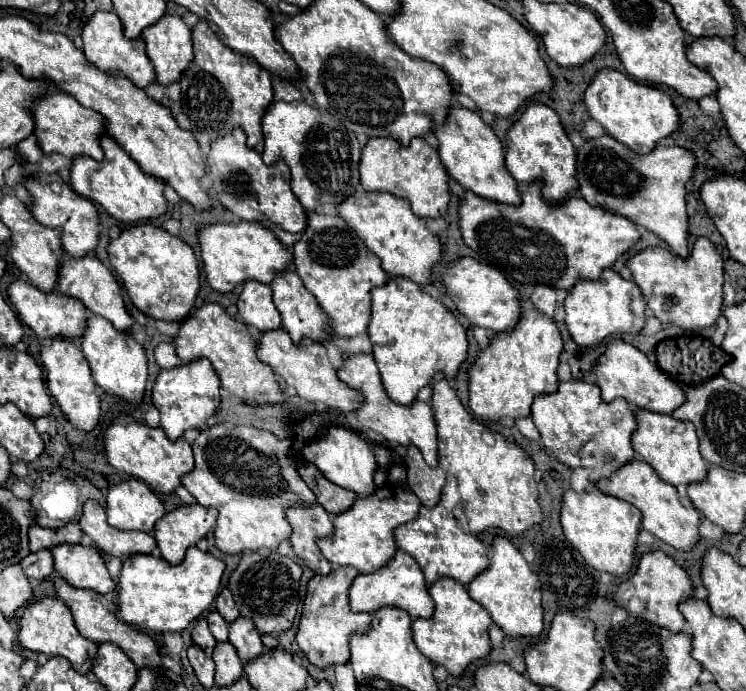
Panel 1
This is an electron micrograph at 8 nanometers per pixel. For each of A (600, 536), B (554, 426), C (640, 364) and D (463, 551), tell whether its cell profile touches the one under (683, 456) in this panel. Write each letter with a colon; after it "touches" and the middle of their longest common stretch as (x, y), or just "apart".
A: apart
B: touches (633, 434)
C: touches (654, 411)
D: apart

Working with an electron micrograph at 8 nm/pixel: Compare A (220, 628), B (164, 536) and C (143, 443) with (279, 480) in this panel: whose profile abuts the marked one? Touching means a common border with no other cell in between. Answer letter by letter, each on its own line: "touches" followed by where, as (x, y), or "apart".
A: apart
B: touches (210, 508)
C: touches (193, 466)

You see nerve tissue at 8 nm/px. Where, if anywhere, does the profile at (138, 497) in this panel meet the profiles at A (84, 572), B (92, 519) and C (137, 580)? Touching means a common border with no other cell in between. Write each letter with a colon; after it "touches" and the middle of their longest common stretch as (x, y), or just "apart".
A: apart
B: touches (120, 529)
C: apart

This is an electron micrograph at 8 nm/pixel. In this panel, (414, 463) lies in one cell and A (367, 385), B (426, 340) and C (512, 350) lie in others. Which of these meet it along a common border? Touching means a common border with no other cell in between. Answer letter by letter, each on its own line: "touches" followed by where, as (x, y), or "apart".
A: touches (437, 442)
B: touches (439, 378)
C: touches (474, 415)

